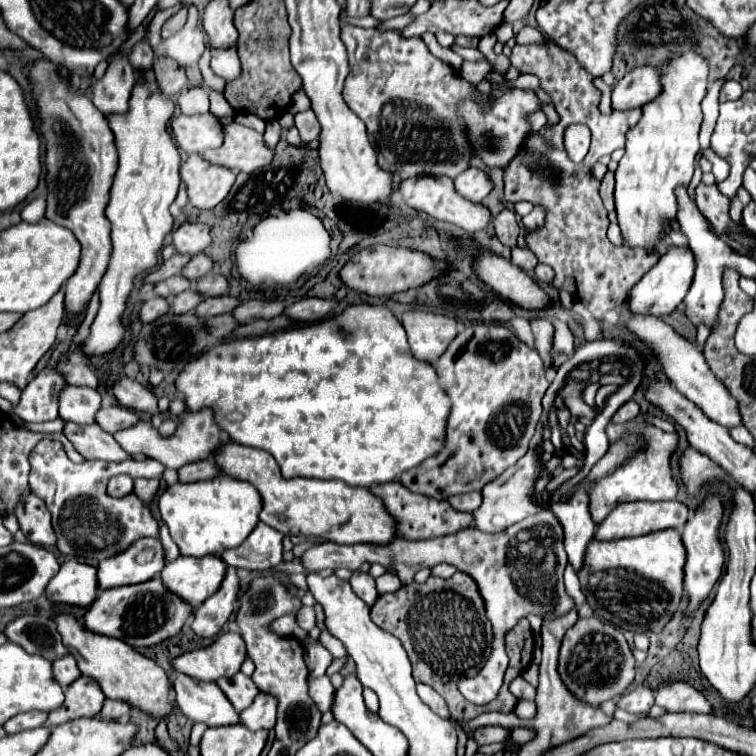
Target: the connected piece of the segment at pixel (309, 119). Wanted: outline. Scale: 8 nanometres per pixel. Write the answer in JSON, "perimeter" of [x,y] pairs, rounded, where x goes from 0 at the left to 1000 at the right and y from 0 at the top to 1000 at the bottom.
{"perimeter":[[[415,147],[392,149],[392,152],[389,152],[389,165],[394,168],[397,181],[399,181],[402,187],[413,187],[413,184],[418,184],[421,176],[423,176],[423,165],[421,165],[421,160],[418,160],[418,155],[415,155]]]}

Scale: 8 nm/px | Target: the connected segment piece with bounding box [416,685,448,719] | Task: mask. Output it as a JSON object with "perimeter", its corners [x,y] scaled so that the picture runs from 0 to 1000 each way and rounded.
{"perimeter":[[[553,906],[553,909],[550,909],[550,917],[553,917],[553,922],[556,922],[577,946],[593,951],[593,935],[590,935],[587,925],[585,925],[574,911],[569,911],[566,906]]]}

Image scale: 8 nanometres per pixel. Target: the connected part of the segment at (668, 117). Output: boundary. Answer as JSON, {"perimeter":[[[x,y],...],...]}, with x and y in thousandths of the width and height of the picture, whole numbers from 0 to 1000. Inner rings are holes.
{"perimeter":[[[921,67],[886,73],[881,83],[873,89],[873,110],[876,110],[876,123],[860,136],[849,139],[847,160],[828,176],[828,202],[815,224],[815,250],[812,250],[815,282],[817,282],[817,298],[823,303],[825,324],[831,327],[862,329],[862,324],[870,324],[873,306],[878,303],[878,298],[894,287],[897,274],[889,253],[894,245],[913,242],[918,229],[918,208],[926,197],[923,176],[931,157],[926,136],[937,118],[937,81]]]}

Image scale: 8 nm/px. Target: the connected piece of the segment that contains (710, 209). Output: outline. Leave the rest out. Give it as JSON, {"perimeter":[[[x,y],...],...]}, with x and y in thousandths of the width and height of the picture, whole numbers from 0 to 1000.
{"perimeter":[[[926,242],[921,250],[921,271],[923,276],[934,284],[934,290],[939,292],[942,303],[950,308],[950,311],[963,311],[966,306],[974,306],[974,308],[987,308],[987,300],[981,295],[971,295],[963,284],[963,276],[966,276],[966,263],[960,258],[955,258],[950,253],[947,245],[931,245]]]}

